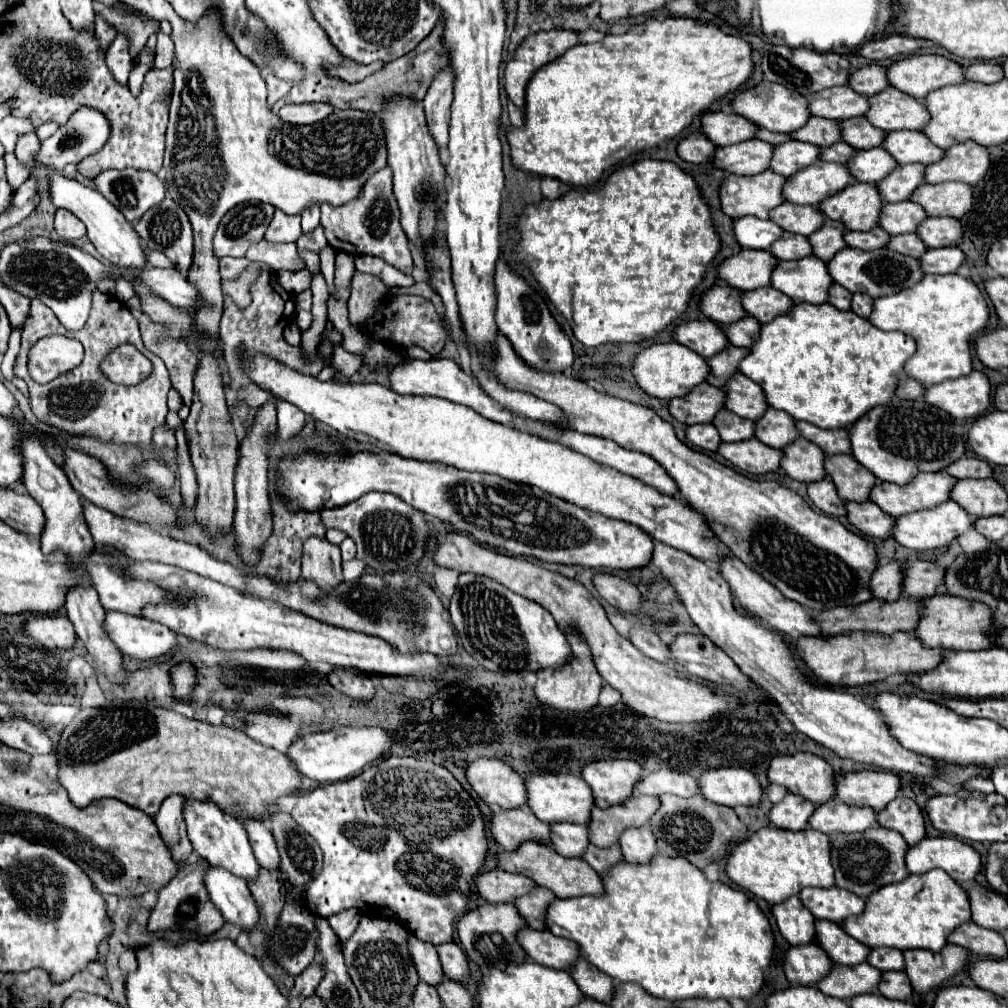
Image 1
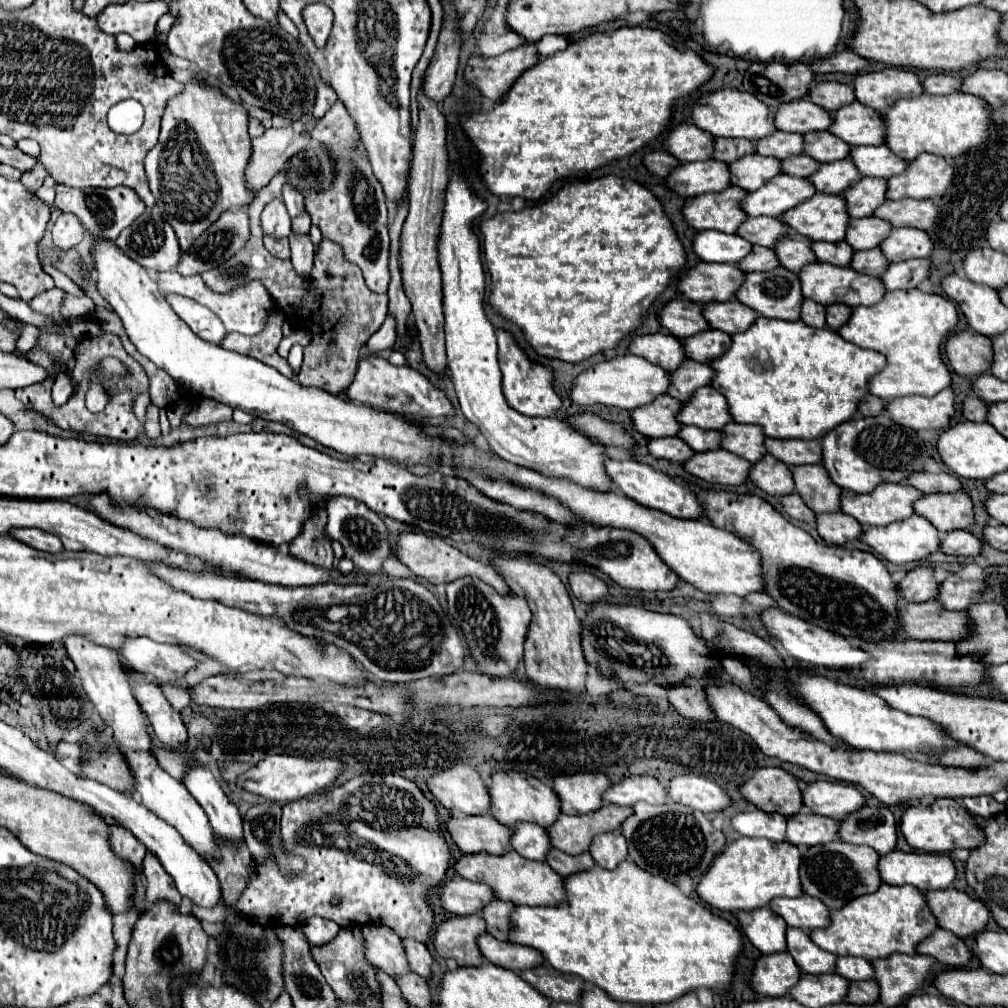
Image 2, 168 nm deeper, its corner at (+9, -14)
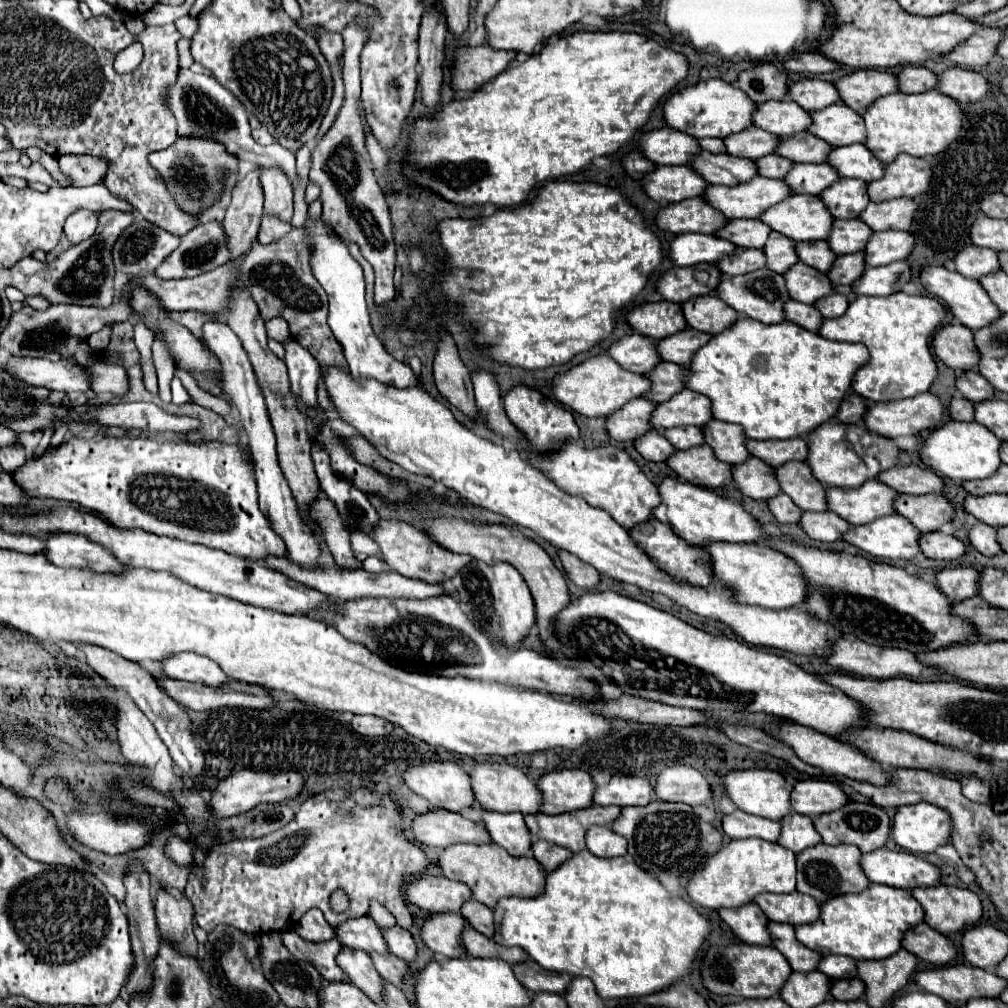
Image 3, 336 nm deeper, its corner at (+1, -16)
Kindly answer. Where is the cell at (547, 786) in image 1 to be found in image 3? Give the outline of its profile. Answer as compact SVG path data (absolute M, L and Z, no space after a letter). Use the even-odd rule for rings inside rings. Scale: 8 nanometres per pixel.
M475 764L469 772L471 788L477 802L495 812L521 812L521 814L537 814L541 806L541 792L537 792L535 782L531 782L519 768L509 764Z

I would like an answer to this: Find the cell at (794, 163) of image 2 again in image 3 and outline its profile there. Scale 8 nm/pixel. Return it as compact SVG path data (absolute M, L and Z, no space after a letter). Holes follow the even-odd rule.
M769 154L769 156L757 158L755 166L757 166L757 174L759 176L765 176L765 178L785 178L785 172L789 172L793 162L781 158L777 154Z

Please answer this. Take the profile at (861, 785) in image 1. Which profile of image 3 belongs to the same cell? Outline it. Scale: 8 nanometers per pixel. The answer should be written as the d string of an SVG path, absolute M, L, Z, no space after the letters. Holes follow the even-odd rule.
M805 778L795 782L791 792L791 806L795 812L803 816L821 816L825 812L841 808L847 796L839 788L839 784L821 780L821 778Z

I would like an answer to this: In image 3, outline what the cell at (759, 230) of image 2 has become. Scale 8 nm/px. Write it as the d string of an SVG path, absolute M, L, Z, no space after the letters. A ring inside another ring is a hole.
M729 220L725 226L721 226L715 236L733 242L739 248L763 248L765 240L769 236L767 224L761 224L761 220Z

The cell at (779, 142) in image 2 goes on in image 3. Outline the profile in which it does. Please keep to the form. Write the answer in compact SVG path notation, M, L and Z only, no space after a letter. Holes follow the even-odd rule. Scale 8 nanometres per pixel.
M747 128L747 130L741 130L737 134L725 136L723 144L725 144L727 154L755 160L755 158L761 158L761 156L775 152L777 136L773 136L761 128Z

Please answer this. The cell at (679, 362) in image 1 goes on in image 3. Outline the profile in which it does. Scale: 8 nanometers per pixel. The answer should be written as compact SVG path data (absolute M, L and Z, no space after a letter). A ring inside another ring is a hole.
M593 356L585 362L569 368L563 374L557 374L551 380L553 396L565 406L581 416L609 416L609 412L615 412L621 408L621 404L627 404L633 398L643 396L649 390L649 380L645 380L641 374L625 372L619 364L613 364L609 356Z

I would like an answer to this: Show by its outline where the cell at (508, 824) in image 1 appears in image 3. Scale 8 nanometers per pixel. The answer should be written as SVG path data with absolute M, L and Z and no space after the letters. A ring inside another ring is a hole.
M429 810L425 814L419 814L411 824L411 832L413 832L413 842L433 848L439 846L445 848L453 842L455 844L491 842L489 836L485 836L485 828L481 828L481 824L447 810Z

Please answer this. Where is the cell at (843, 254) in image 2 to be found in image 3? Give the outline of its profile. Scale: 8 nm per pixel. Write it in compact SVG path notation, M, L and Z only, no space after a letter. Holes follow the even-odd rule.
M821 240L795 242L795 252L803 264L807 264L819 272L827 272L829 264L833 264L833 260L837 258L837 256L833 256L833 252L829 252L829 248L825 248L825 242L821 242Z

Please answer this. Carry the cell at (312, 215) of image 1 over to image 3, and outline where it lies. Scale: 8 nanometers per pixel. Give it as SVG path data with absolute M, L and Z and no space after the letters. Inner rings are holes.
M179 70L177 80L173 86L167 88L165 92L165 104L173 112L177 120L177 136L179 138L209 138L227 148L229 154L233 154L239 160L249 160L253 164L273 164L279 166L287 176L297 180L295 174L295 154L281 148L279 144L271 146L259 146L251 138L251 126L247 120L247 112L241 106L241 102L227 90L223 88L215 78L203 76L203 74L193 74L191 70Z

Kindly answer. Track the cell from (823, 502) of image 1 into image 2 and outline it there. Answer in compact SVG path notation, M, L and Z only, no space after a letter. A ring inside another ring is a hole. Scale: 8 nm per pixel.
M799 494L783 496L781 502L783 502L785 512L787 512L793 520L801 520L801 522L809 522L809 524L815 522L817 514L815 514L813 510L809 510L809 506L805 506L805 502L803 502L803 498L801 498Z

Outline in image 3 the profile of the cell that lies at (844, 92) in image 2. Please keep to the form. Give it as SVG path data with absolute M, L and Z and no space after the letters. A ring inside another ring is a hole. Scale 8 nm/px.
M801 78L789 84L787 98L797 102L807 112L841 102L841 98L837 98L837 90L833 88L833 84L819 78Z

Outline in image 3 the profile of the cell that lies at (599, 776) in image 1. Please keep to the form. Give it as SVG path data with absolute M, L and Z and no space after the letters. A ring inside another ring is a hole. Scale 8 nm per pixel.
M555 770L555 772L543 774L537 780L537 788L543 794L543 802L541 802L543 814L563 814L563 812L581 810L581 808L587 808L593 804L595 784L585 770Z

